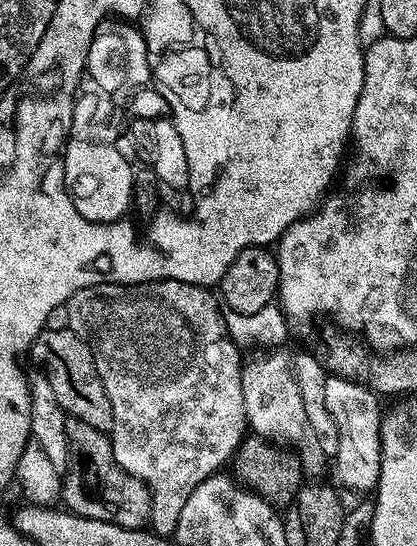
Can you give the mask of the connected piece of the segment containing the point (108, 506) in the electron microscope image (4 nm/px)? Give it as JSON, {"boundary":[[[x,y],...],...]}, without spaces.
{"boundary":[[[72,416],[66,417],[65,423],[71,458],[75,466],[77,462],[77,478],[81,482],[62,481],[60,501],[64,509],[70,514],[103,520],[132,530],[148,527],[153,507],[149,490],[138,478],[119,468],[110,435]]]}

